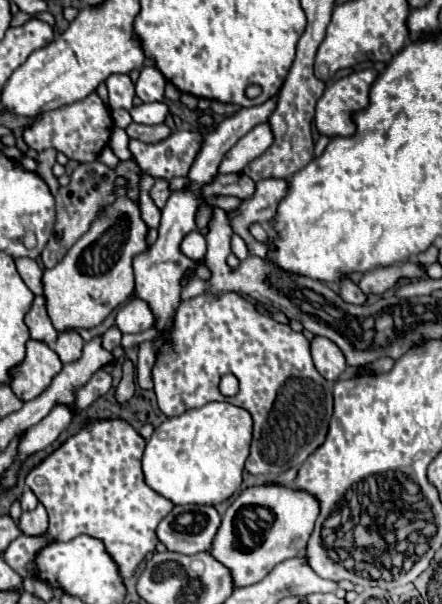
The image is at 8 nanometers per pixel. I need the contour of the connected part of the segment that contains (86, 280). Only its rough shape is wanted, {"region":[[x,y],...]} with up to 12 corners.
{"region":[[124,195],[44,269],[56,331],[92,329],[134,291],[148,245]]}

